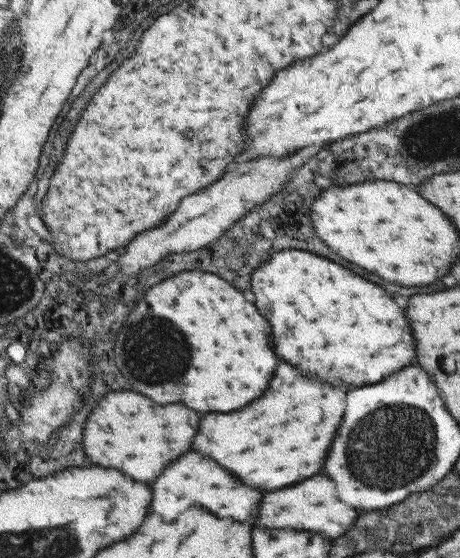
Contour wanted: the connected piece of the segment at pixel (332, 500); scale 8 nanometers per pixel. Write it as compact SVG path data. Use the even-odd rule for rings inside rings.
M314 476L298 486L288 486L286 490L276 490L266 494L266 502L262 502L262 514L258 518L258 526L266 528L290 529L320 533L330 540L345 535L351 530L352 524L362 513L356 507L344 504L334 493L334 482L328 476Z

